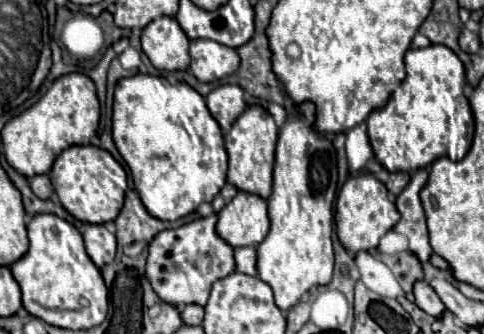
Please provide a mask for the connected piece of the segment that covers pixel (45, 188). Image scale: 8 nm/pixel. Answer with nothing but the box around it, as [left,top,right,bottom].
[29,176,53,200]

